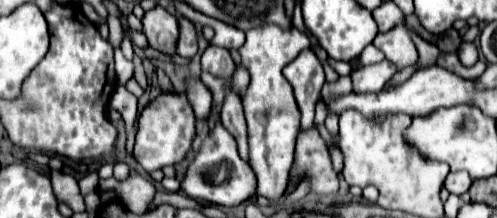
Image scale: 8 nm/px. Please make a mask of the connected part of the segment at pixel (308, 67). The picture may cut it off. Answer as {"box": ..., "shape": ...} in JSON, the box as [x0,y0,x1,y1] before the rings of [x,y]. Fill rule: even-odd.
{"box":[284,48,326,132],"shape":[[[308,48],[300,52],[300,56],[284,68],[284,76],[294,88],[294,98],[302,112],[300,130],[306,132],[308,128],[312,128],[314,108],[316,108],[316,102],[320,100],[320,90],[326,82],[322,64],[316,58],[316,54]]]}

